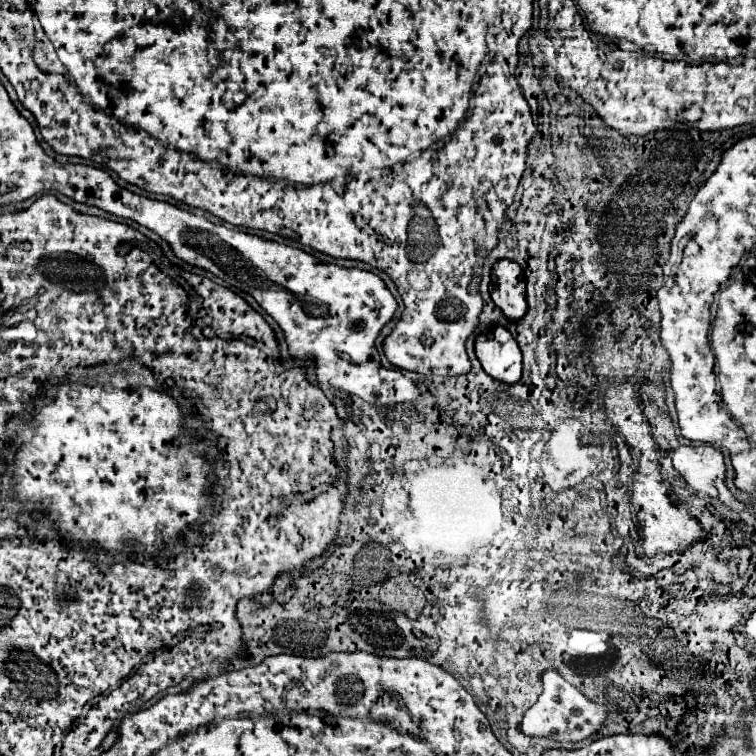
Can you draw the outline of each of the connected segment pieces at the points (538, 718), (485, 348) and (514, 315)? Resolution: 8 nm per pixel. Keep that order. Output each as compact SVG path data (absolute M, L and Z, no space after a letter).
M557 671L543 673L543 693L539 701L525 713L521 731L529 737L547 737L553 743L577 743L599 731L607 717L607 707L589 701L583 693L571 687Z
M493 325L475 339L475 355L487 375L503 383L515 383L521 377L521 349L503 325Z
M501 259L493 265L489 293L507 319L517 321L527 313L525 273L515 261Z

